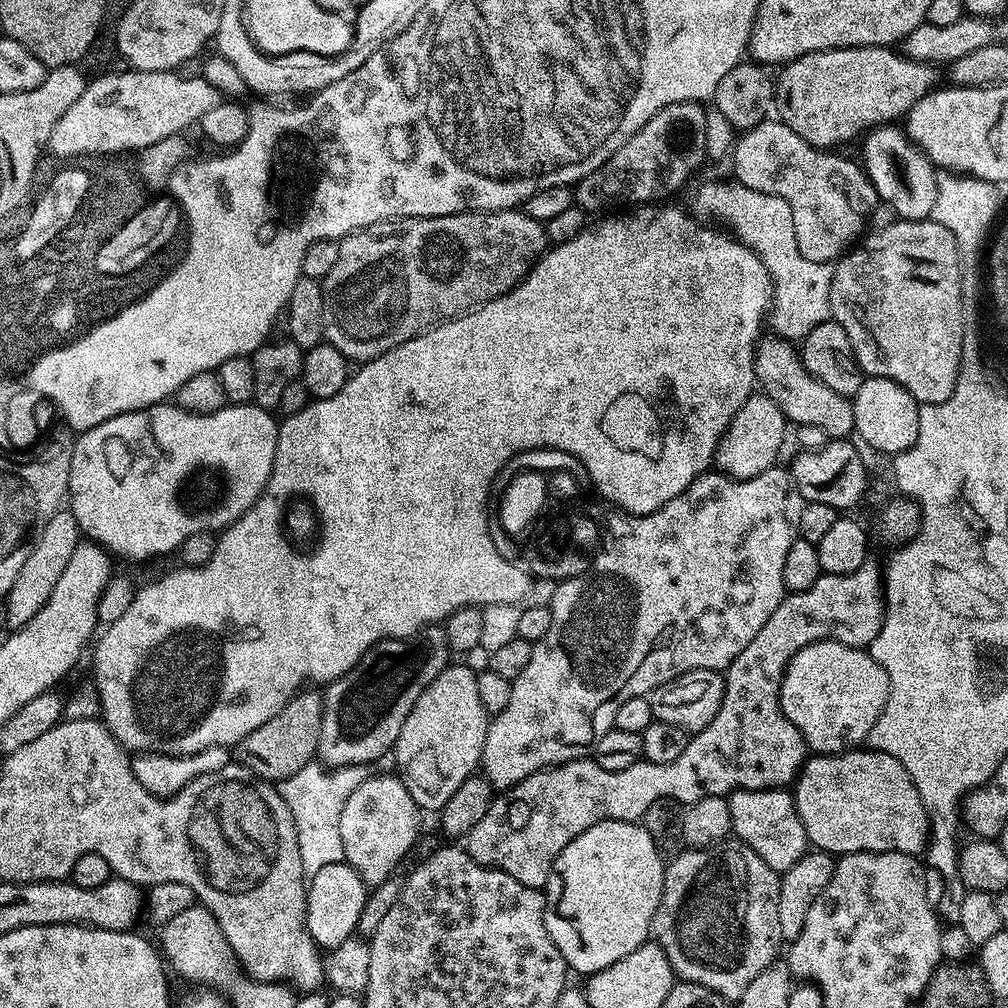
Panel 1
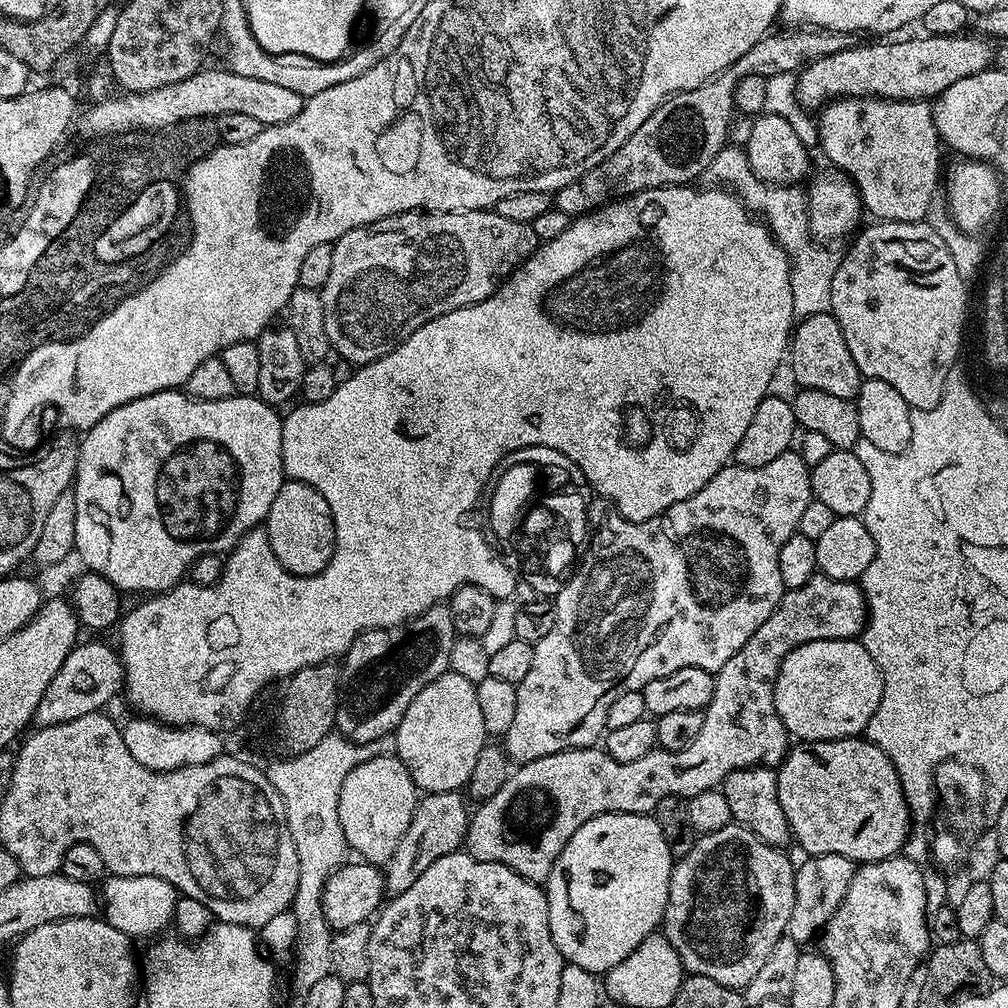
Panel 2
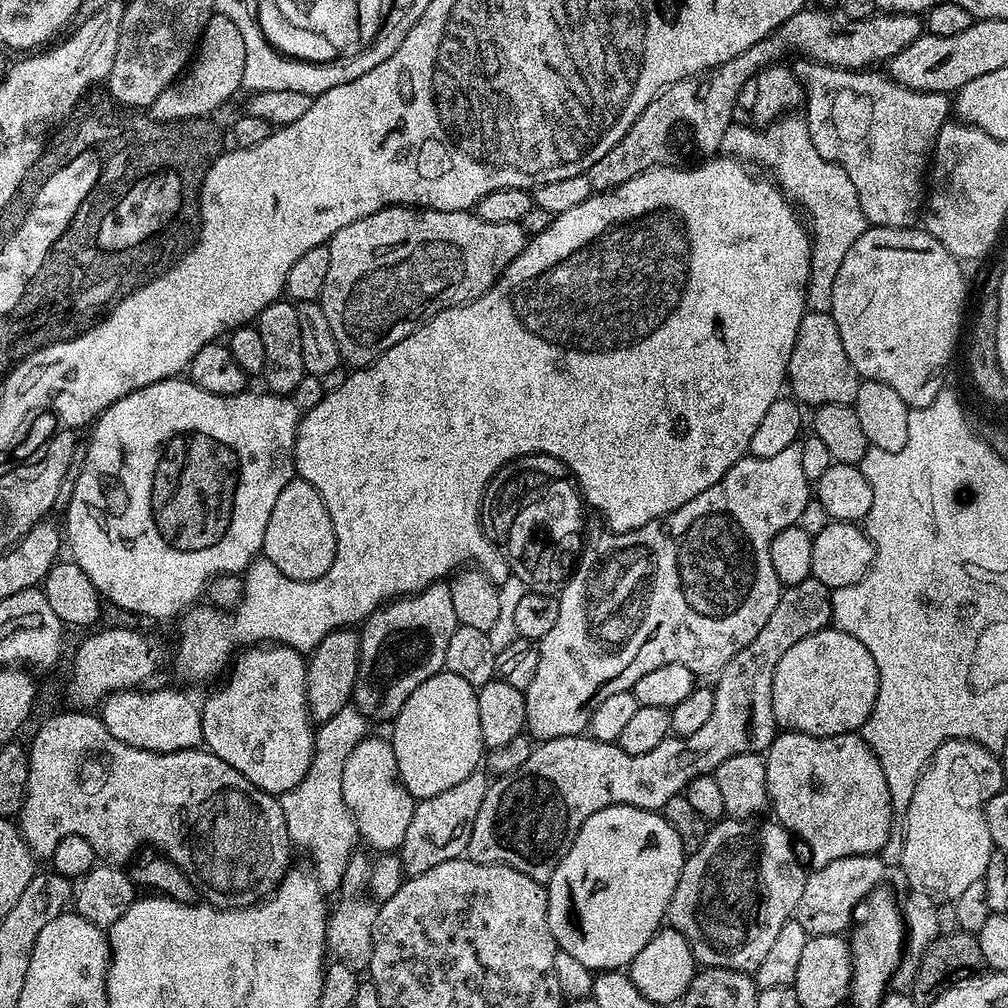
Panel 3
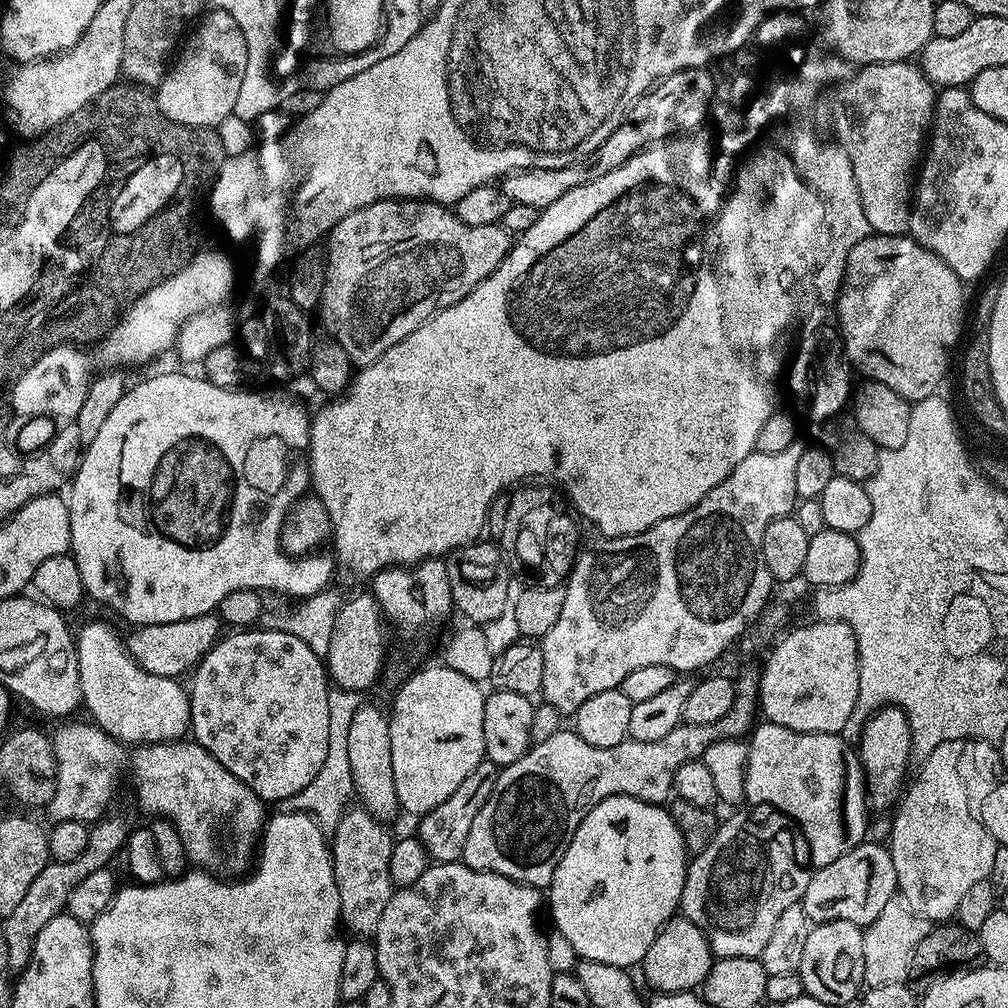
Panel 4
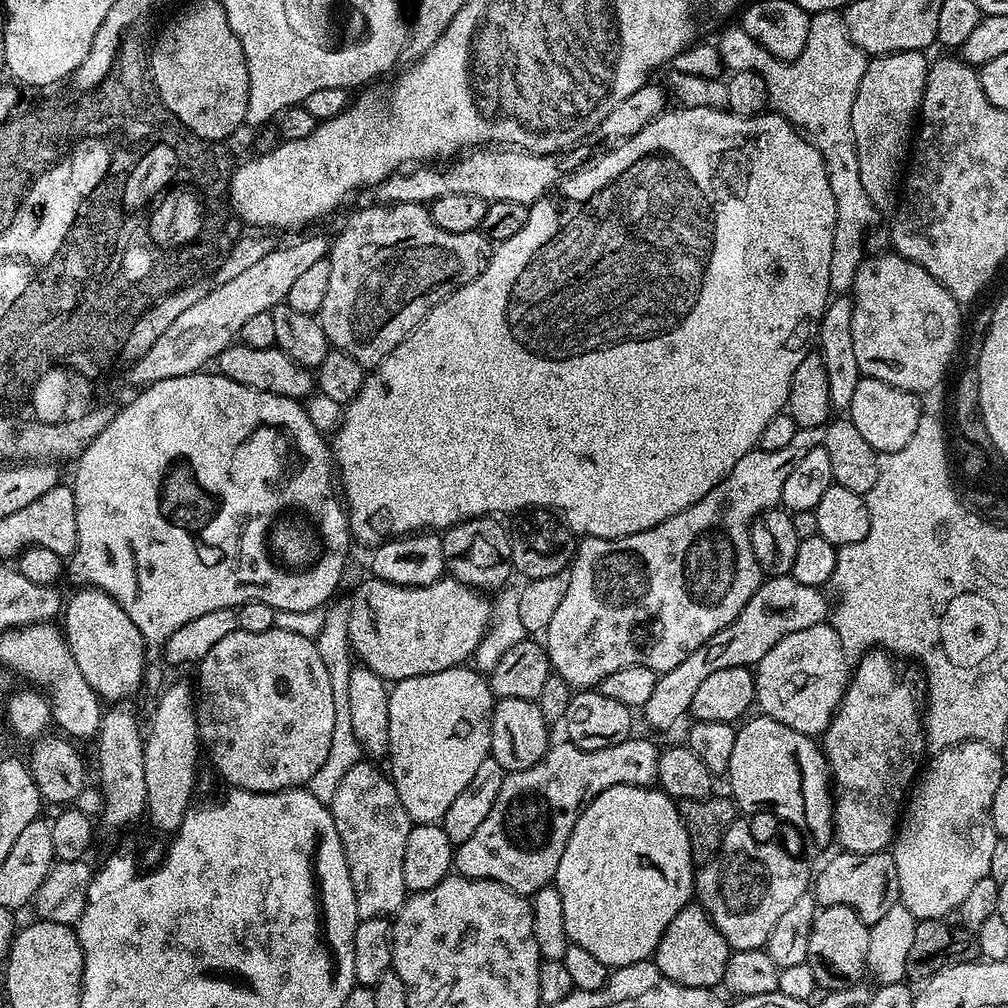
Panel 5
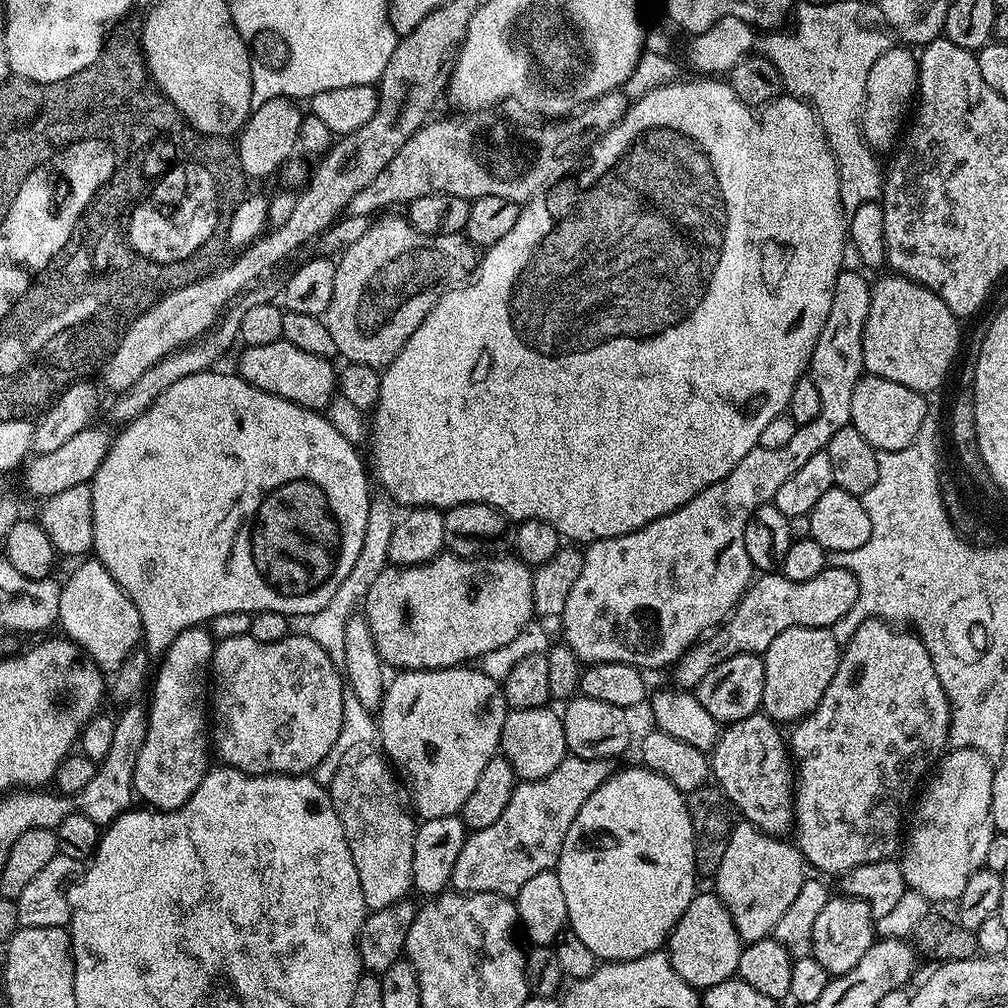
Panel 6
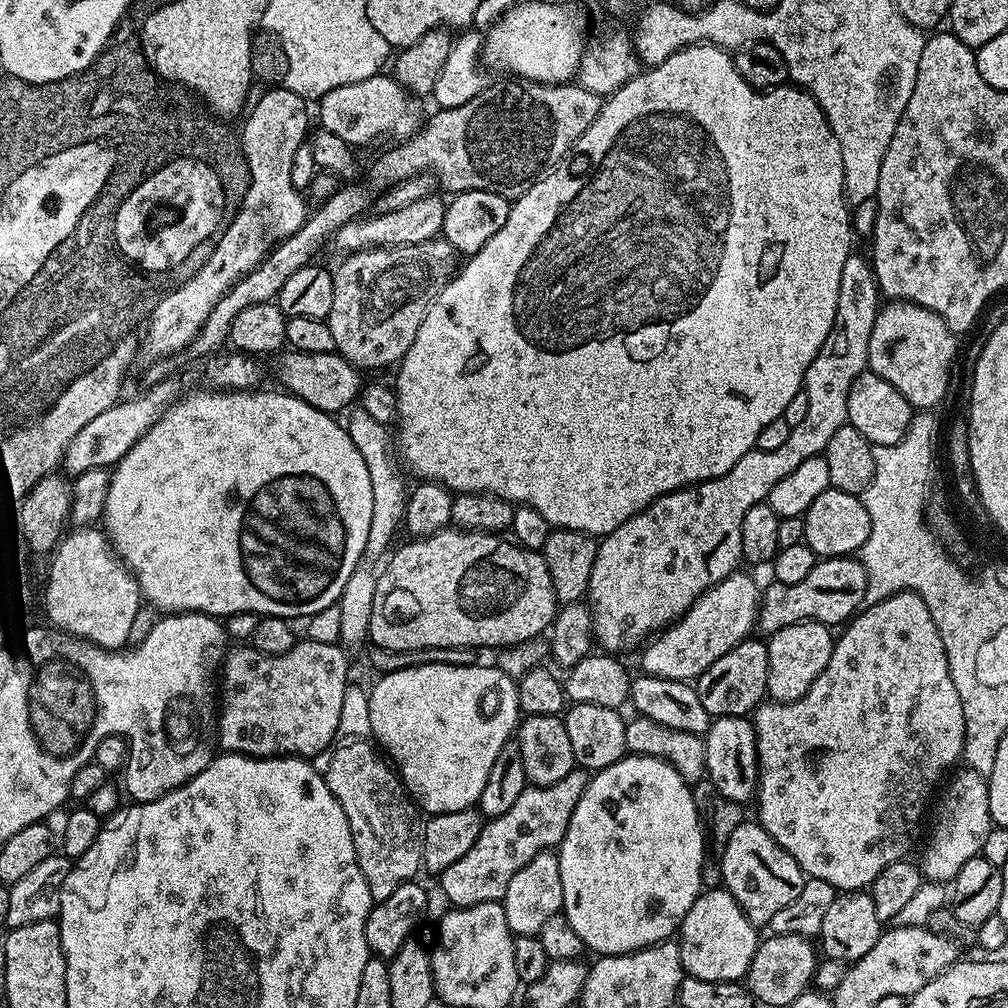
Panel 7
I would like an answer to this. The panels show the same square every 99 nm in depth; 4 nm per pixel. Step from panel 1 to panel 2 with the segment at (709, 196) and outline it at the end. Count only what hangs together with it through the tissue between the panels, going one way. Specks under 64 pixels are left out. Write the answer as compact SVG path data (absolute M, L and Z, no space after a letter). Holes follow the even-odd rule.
M725 146L714 154L714 162L705 170L702 180L705 185L719 186L737 196L749 212L768 225L772 238L781 244L784 253L792 262L792 293L794 314L797 318L813 316L829 311L832 306L832 283L836 273L837 257L827 252L812 239L808 228L808 197L805 189L791 184L767 184L757 181L754 170L743 147Z

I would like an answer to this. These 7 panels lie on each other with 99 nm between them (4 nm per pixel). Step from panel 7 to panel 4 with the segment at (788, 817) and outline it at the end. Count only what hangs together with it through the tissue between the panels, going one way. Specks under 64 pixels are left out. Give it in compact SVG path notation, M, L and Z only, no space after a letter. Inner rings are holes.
M885 706L867 717L859 732L858 757L860 767L864 769L866 795L873 809L891 809L901 795L900 783L903 782L912 760L912 735L906 714L901 708Z

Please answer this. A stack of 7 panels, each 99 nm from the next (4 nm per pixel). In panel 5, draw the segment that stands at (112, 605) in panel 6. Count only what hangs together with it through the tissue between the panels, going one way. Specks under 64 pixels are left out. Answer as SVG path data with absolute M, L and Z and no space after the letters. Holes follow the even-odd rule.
M85 587L69 604L67 601L62 612L63 620L64 639L67 640L68 648L72 651L74 662L78 666L78 670L82 670L82 678L86 678L86 682L90 682L90 686L96 691L101 701L127 700L135 697L136 691L141 691L140 679L144 676L144 651L146 651L144 635L138 630L138 626L134 626L134 622L130 622L126 610L122 610L122 606L118 606L118 602L114 602L114 598L110 598L96 588Z

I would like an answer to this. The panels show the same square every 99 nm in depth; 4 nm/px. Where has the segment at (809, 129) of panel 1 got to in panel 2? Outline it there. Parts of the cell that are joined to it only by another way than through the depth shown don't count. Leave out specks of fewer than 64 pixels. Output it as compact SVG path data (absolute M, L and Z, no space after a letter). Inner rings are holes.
M919 34L913 40L896 40L893 44L860 44L840 50L838 54L826 54L813 64L801 68L796 80L796 100L801 109L820 110L829 102L835 102L846 96L874 96L877 100L927 100L942 94L946 86L954 86L961 78L970 78L970 74L985 72L994 64L994 44L991 39L979 34L961 34L959 36L929 36Z

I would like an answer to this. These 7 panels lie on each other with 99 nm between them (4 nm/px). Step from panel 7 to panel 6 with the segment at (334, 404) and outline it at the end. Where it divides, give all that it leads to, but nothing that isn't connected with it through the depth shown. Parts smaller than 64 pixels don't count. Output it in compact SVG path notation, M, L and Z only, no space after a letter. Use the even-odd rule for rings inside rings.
M283 338L278 342L269 342L267 346L244 346L239 352L240 357L234 367L235 375L266 394L274 394L313 410L327 409L328 403L338 395L337 365L332 360L318 358L318 354L306 354L306 350L298 350L298 346Z

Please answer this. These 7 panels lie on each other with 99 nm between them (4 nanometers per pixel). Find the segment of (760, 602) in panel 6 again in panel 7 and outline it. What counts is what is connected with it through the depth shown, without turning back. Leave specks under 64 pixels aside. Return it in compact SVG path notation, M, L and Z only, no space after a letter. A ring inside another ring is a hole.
M829 556L817 559L814 570L810 570L802 582L794 582L794 586L775 582L769 585L769 588L763 589L758 617L759 631L764 631L764 634L777 632L791 624L801 624L803 620L817 620L829 626L843 625L861 611L868 579L859 559L852 556Z

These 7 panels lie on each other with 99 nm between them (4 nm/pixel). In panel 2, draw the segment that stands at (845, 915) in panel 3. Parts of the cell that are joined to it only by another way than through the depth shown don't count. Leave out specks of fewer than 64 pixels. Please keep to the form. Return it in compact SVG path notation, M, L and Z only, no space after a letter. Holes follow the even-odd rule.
M822 854L821 856L808 856L804 865L796 868L794 878L794 910L790 910L790 918L786 935L794 938L801 946L817 939L823 933L824 927L842 904L846 890L854 878L858 864L850 858L842 858L842 854Z

